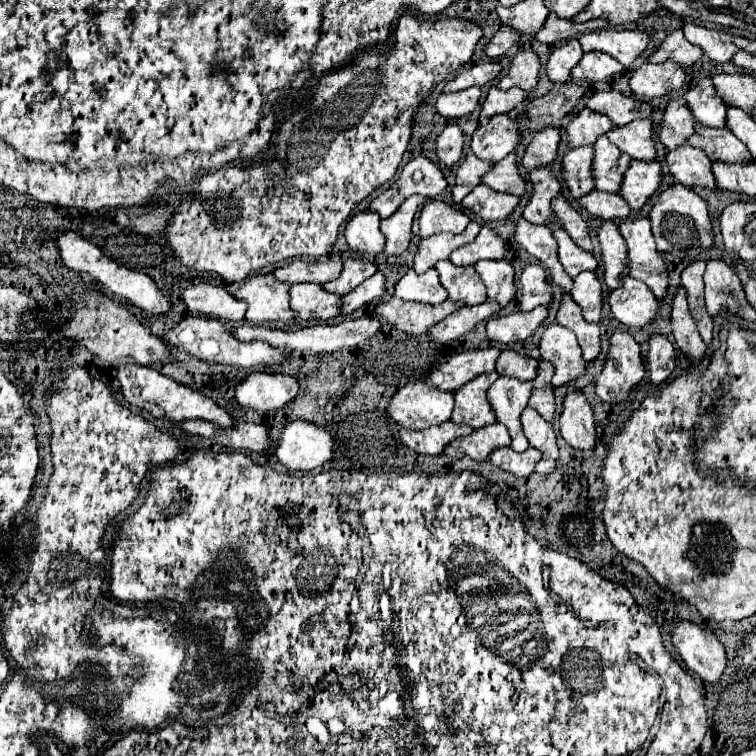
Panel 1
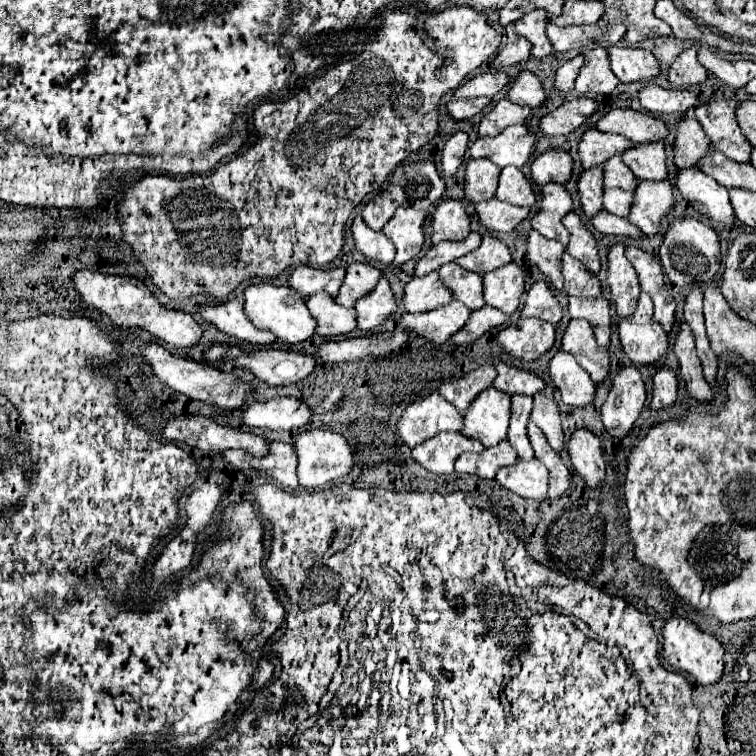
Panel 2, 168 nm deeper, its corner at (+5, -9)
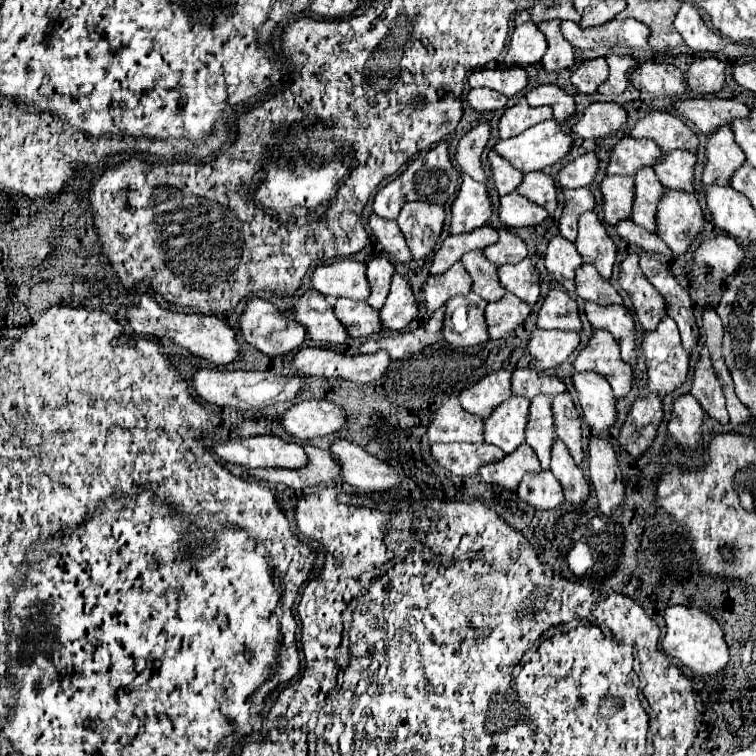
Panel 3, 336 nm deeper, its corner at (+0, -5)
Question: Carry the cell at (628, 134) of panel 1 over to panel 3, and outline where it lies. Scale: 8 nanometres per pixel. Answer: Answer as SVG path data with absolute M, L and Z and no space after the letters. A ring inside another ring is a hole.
M678 150L678 152L666 154L654 166L654 170L666 188L682 190L682 192L696 192L694 166L696 166L696 156L692 152Z

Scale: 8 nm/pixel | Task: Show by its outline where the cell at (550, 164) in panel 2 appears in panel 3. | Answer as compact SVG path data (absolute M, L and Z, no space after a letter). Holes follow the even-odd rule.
M588 152L574 162L566 164L558 172L558 182L562 188L580 188L580 186L590 186L596 178L598 172L598 156L594 152Z

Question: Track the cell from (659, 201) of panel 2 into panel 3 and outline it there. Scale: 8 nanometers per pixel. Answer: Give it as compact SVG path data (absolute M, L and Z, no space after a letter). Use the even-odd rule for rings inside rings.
M666 190L658 206L658 236L672 248L676 256L684 256L688 252L688 248L694 244L694 238L698 238L704 232L704 226L706 226L706 218L694 194Z

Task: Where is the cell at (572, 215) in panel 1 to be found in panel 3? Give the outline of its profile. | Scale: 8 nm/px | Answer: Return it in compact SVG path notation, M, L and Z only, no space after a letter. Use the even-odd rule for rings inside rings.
M586 212L580 216L576 248L586 264L592 264L600 276L610 278L616 262L616 244L606 232L596 212Z

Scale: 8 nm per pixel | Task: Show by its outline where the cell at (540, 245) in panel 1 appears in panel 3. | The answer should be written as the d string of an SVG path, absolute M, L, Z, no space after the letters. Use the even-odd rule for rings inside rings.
M556 236L548 244L546 252L546 268L548 272L568 290L576 290L576 270L582 266L582 256L578 254L576 246L566 240L564 236Z

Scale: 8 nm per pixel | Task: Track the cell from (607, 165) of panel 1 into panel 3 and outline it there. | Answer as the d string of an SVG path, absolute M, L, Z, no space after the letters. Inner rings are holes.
M644 168L642 172L638 172L638 176L634 180L636 180L636 188L634 188L636 202L634 202L632 220L638 226L646 228L648 232L658 232L656 212L658 212L658 202L666 190L652 168Z

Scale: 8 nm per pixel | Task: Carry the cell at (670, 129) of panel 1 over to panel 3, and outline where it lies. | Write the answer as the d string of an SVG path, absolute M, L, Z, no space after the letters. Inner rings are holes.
M722 128L714 136L708 136L706 152L708 152L708 164L702 174L704 184L730 186L732 174L746 164L746 154L736 144L730 128Z

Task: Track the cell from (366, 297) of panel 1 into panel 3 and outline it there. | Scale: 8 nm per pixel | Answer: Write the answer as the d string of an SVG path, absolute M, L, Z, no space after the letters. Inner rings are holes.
M394 274L392 288L384 308L380 310L384 330L402 330L418 318L418 300L406 278Z

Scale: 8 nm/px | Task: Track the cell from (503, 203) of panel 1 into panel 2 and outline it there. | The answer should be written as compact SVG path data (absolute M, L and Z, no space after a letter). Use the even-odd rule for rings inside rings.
M497 198L477 202L475 212L479 216L479 226L491 232L511 232L523 218L527 218L529 208L511 206Z

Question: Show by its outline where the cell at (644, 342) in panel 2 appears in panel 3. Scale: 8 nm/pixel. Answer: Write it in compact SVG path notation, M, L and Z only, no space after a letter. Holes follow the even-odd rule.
M666 316L654 332L644 334L642 352L644 352L644 358L646 358L646 366L648 366L648 392L650 394L666 396L666 394L672 394L676 388L680 388L686 382L690 358L688 358L686 350L682 348L678 326L670 316Z

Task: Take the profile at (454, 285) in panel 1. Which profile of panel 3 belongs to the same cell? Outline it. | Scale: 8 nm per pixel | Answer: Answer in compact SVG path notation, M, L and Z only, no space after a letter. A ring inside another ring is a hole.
M474 250L468 252L466 256L462 256L460 260L466 270L470 272L474 284L472 284L472 292L476 292L478 296L482 296L488 302L498 302L506 290L500 286L500 278L498 278L498 266L492 264L482 250Z

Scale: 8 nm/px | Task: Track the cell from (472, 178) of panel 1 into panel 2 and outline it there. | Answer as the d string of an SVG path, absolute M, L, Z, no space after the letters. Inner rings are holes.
M469 160L465 168L463 196L469 202L481 202L495 196L501 168L489 160Z

